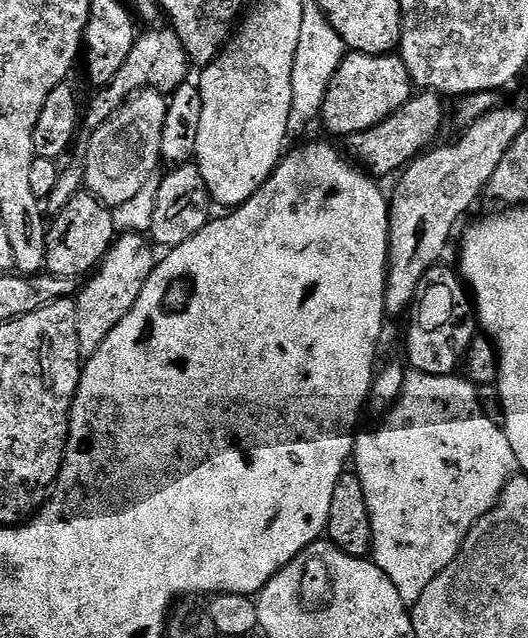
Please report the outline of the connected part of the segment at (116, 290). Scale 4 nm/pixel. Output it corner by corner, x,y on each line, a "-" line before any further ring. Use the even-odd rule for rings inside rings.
122,233
109,249
109,255
105,257
104,262
80,287
75,301
79,328
79,352
82,359
88,360
91,356
95,356
103,340
107,340
107,336
115,332
119,320
123,320
123,316
127,316
127,312
135,308
135,300
139,300
139,292
143,292
143,284
147,284
155,265
152,249
154,250
154,247
144,233

